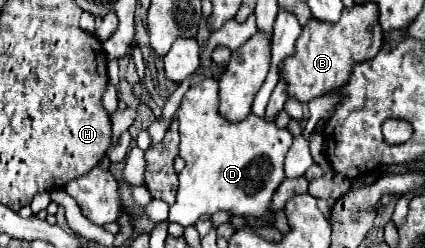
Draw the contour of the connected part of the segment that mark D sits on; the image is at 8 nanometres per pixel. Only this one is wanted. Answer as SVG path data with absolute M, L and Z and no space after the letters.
M214 77L190 85L184 93L182 103L176 111L178 131L180 131L180 157L186 161L186 167L180 173L180 185L176 193L176 203L170 207L170 223L182 227L194 225L202 215L214 215L216 211L232 211L234 215L254 215L254 217L272 217L268 209L270 199L278 185L284 181L284 157L292 145L292 135L288 129L278 129L274 123L248 115L240 123L228 123L218 113L218 83Z

